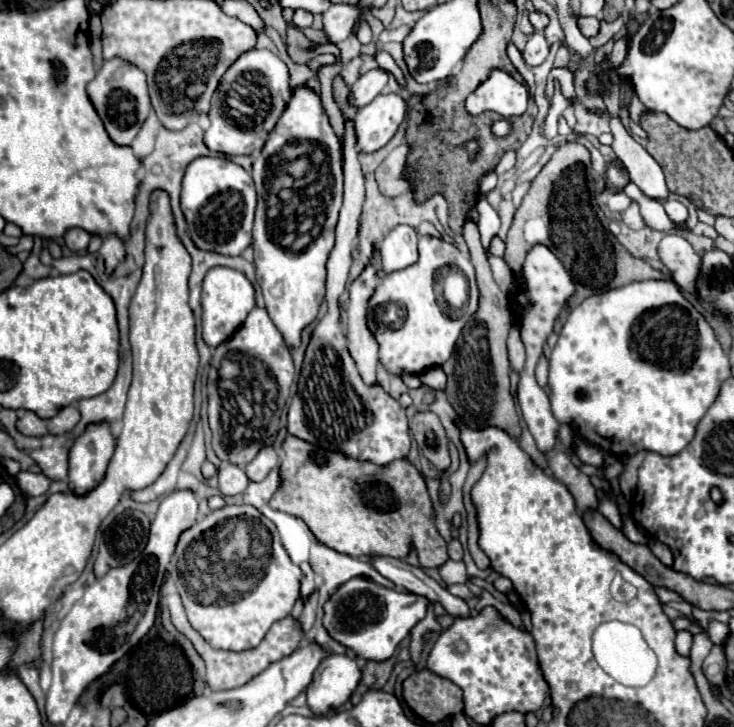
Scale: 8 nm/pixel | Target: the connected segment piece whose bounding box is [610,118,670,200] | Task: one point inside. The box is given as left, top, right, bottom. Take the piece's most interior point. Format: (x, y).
(643, 170)

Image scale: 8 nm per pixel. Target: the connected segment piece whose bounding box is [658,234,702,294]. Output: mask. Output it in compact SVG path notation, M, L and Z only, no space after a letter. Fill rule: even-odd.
M670 234L670 244L666 246L666 250L658 250L658 256L678 286L692 294L698 294L702 256L694 252L690 242L686 242L682 236Z

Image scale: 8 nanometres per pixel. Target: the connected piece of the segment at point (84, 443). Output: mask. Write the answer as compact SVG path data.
M92 422L70 450L70 488L78 494L94 488L114 454L114 434L108 422Z

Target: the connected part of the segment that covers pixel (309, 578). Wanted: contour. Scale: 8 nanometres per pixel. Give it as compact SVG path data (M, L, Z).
M302 562L300 568L304 572L304 578L302 578L302 596L308 596L316 588L314 586L314 570L312 570L312 566L308 562Z

